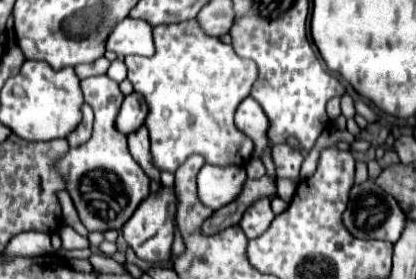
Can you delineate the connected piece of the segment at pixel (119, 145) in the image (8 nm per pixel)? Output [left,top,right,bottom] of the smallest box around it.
[54,76,150,232]

